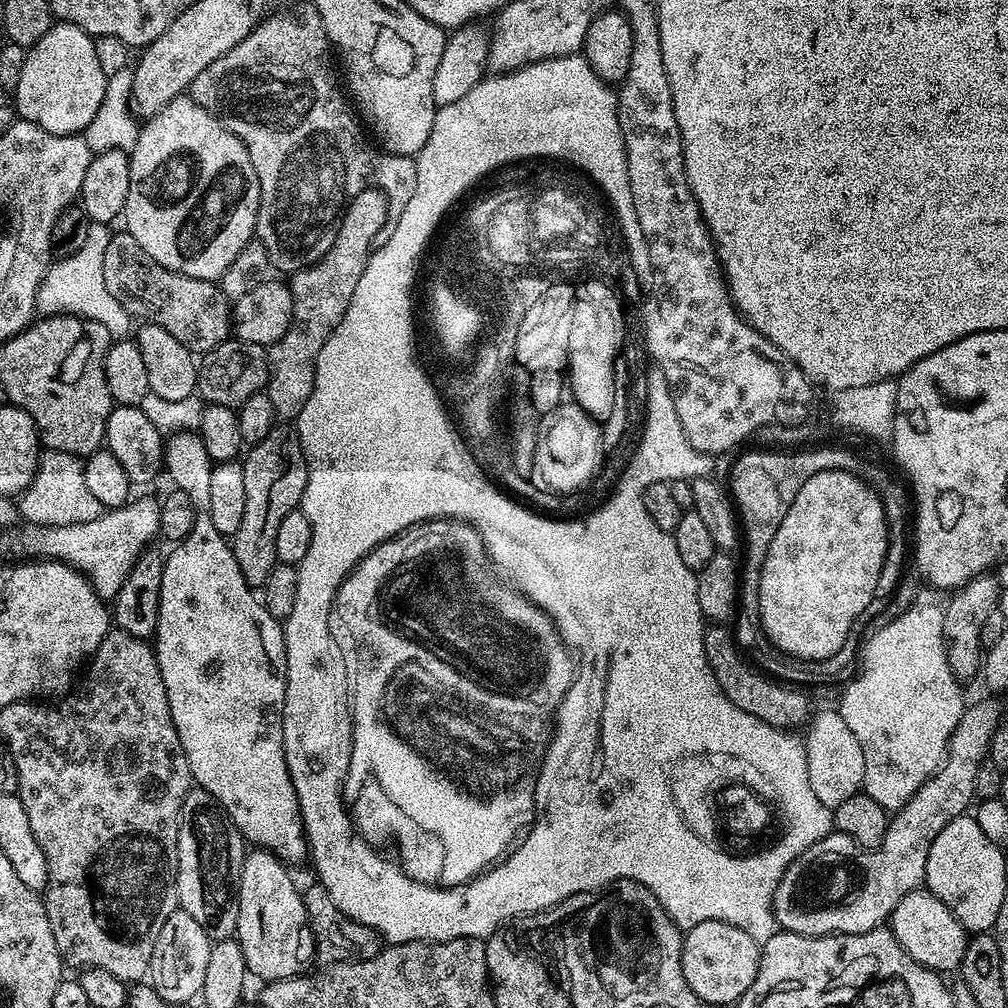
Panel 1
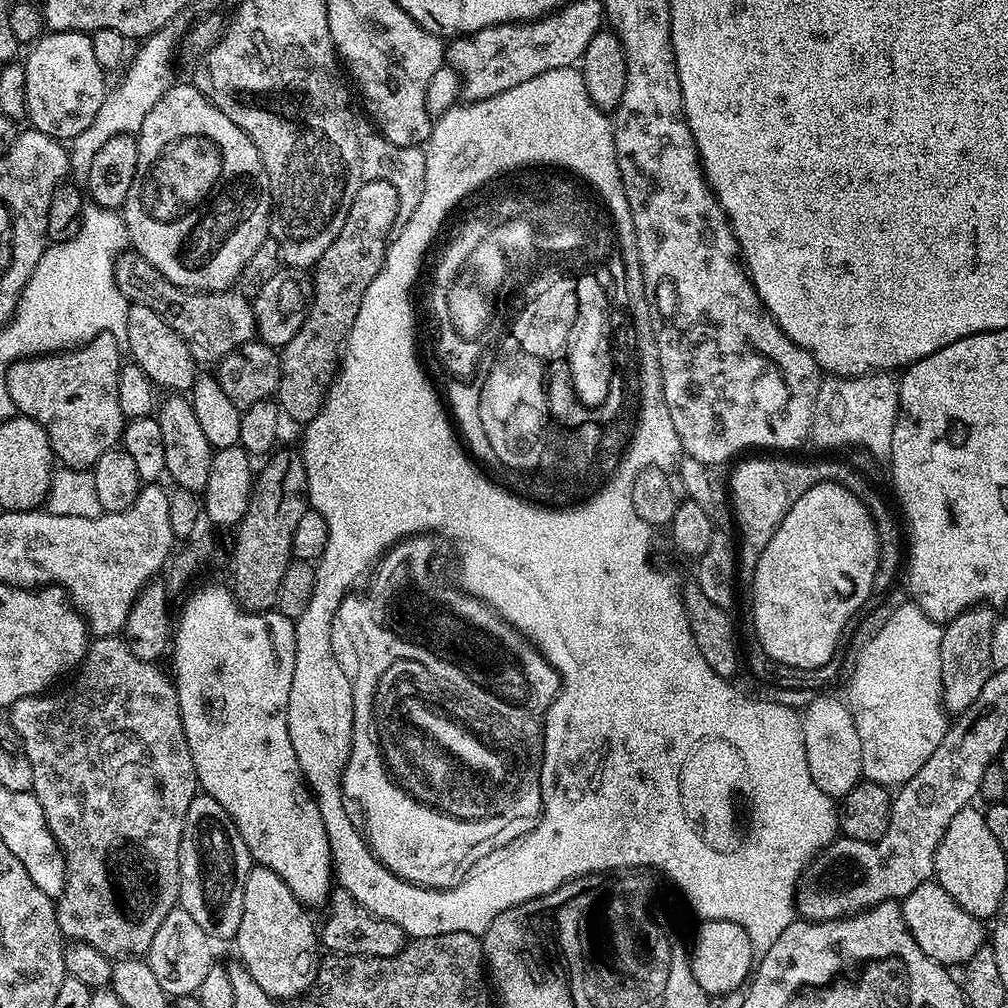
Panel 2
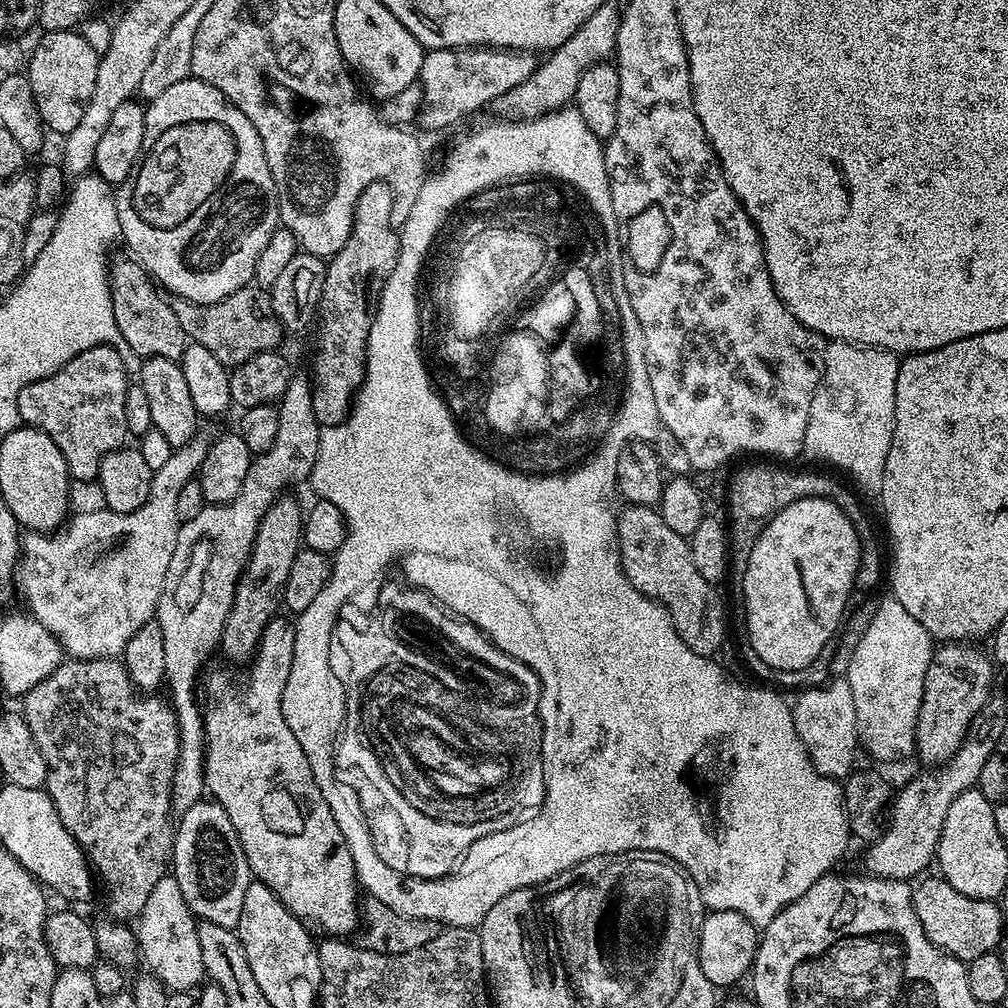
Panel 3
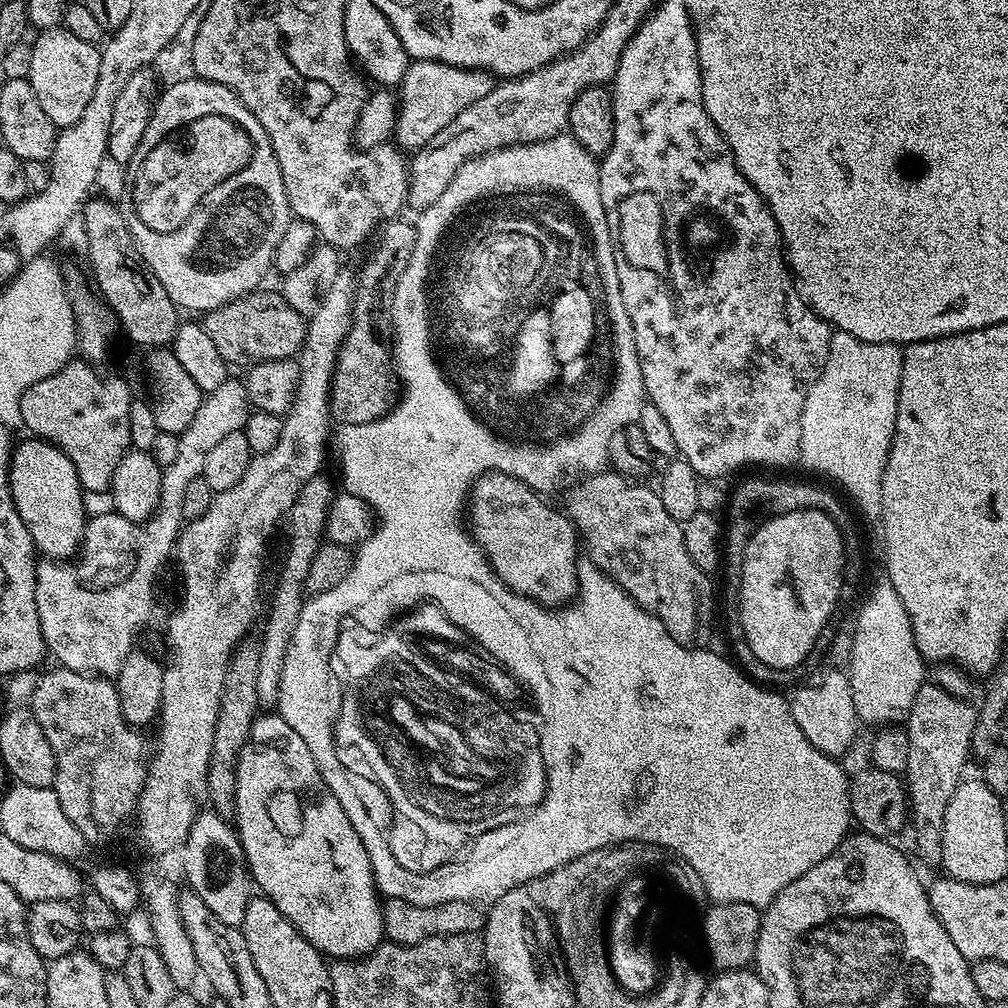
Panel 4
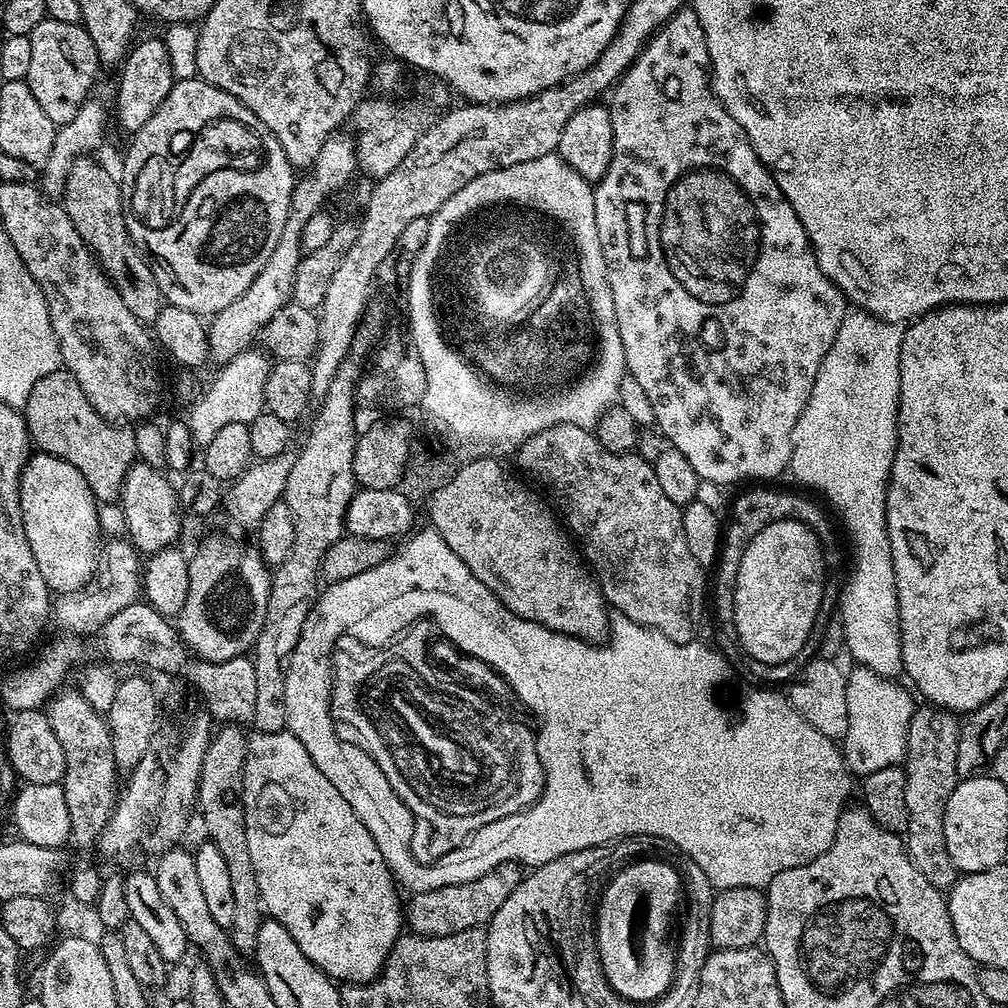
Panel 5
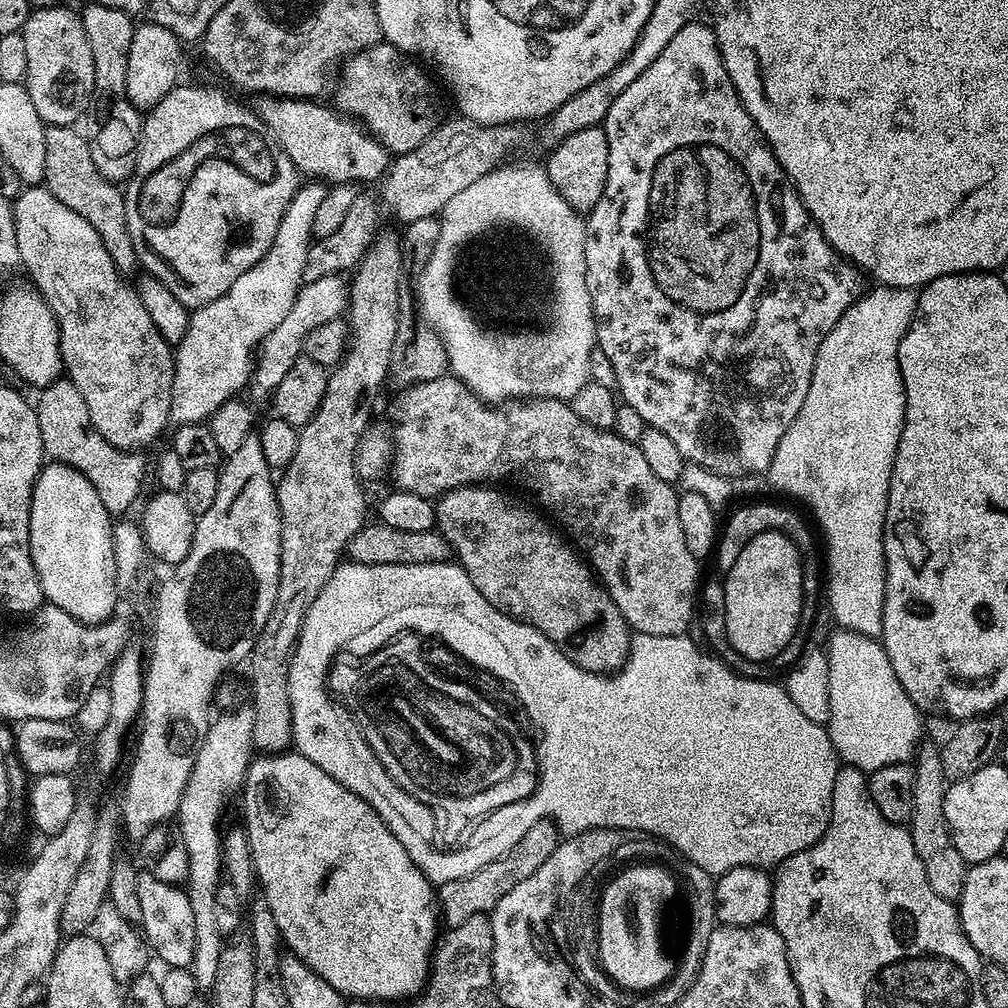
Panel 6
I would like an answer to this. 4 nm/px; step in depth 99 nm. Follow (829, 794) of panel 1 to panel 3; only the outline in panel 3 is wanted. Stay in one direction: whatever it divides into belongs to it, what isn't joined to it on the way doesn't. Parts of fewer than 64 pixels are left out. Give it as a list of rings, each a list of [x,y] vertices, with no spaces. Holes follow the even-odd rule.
[[[836,678],[829,679],[827,684],[821,684],[819,688],[805,688],[799,693],[800,696],[794,703],[791,705],[792,717],[794,718],[794,730],[798,730],[798,738],[802,742],[802,746],[808,752],[808,756],[812,759],[812,765],[817,768],[817,770],[822,773],[823,776],[828,776],[831,780],[840,782],[845,778],[852,775],[854,769],[857,767],[856,764],[856,748],[858,752],[858,745],[860,744],[860,735],[858,734],[858,718],[854,714],[854,694],[850,694],[850,686],[848,685],[847,679]]]

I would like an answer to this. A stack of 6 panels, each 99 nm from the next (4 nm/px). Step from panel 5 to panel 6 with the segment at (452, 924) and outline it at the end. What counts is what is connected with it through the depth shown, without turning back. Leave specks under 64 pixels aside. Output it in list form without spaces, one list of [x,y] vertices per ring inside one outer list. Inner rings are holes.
[[[541,820],[539,824],[530,826],[526,835],[519,842],[514,842],[514,846],[506,850],[506,854],[482,866],[482,870],[470,874],[470,878],[454,878],[454,882],[439,885],[438,912],[443,923],[445,920],[448,928],[457,928],[462,926],[462,922],[466,922],[466,918],[474,918],[474,914],[491,913],[498,902],[506,898],[506,894],[510,894],[510,890],[514,890],[518,882],[522,882],[522,878],[530,878],[530,874],[534,874],[534,870],[538,870],[538,866],[542,866],[542,862],[546,862],[550,854],[554,854],[561,839],[560,831],[551,820]]]

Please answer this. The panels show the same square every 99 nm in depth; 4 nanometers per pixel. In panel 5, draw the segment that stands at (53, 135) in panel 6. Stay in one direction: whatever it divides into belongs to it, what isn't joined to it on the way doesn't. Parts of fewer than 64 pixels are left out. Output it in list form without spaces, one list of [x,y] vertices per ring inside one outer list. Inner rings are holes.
[[[95,155],[78,156],[70,166],[62,195],[62,207],[74,222],[74,230],[82,234],[82,242],[100,264],[101,270],[108,275],[110,282],[122,294],[122,302],[143,324],[151,325],[157,318],[162,307],[160,287],[148,265],[143,252],[137,248],[130,238],[124,206],[125,193],[120,192],[120,184],[96,161]]]

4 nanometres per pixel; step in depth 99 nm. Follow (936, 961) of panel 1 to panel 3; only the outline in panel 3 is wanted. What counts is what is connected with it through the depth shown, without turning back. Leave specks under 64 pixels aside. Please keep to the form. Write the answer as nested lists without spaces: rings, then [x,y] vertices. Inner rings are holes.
[[[936,874],[923,880],[919,881],[920,885],[915,885],[912,905],[926,934],[938,947],[965,962],[978,958],[978,954],[999,949],[1000,939],[1004,936],[1004,916],[996,900],[966,898],[966,894],[958,894],[950,882]]]

